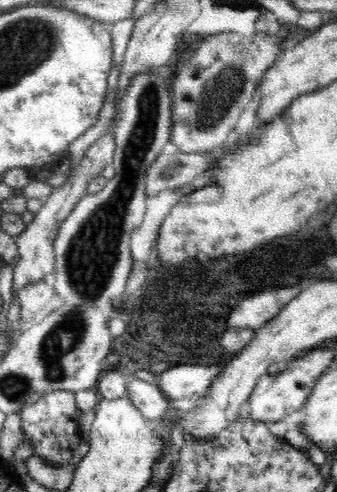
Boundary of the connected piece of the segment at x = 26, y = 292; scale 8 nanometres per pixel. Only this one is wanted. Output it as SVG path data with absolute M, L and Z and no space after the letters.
M44 280L28 283L18 290L22 323L30 325L41 322L46 314L62 304L60 295L54 291L54 286L48 285Z

